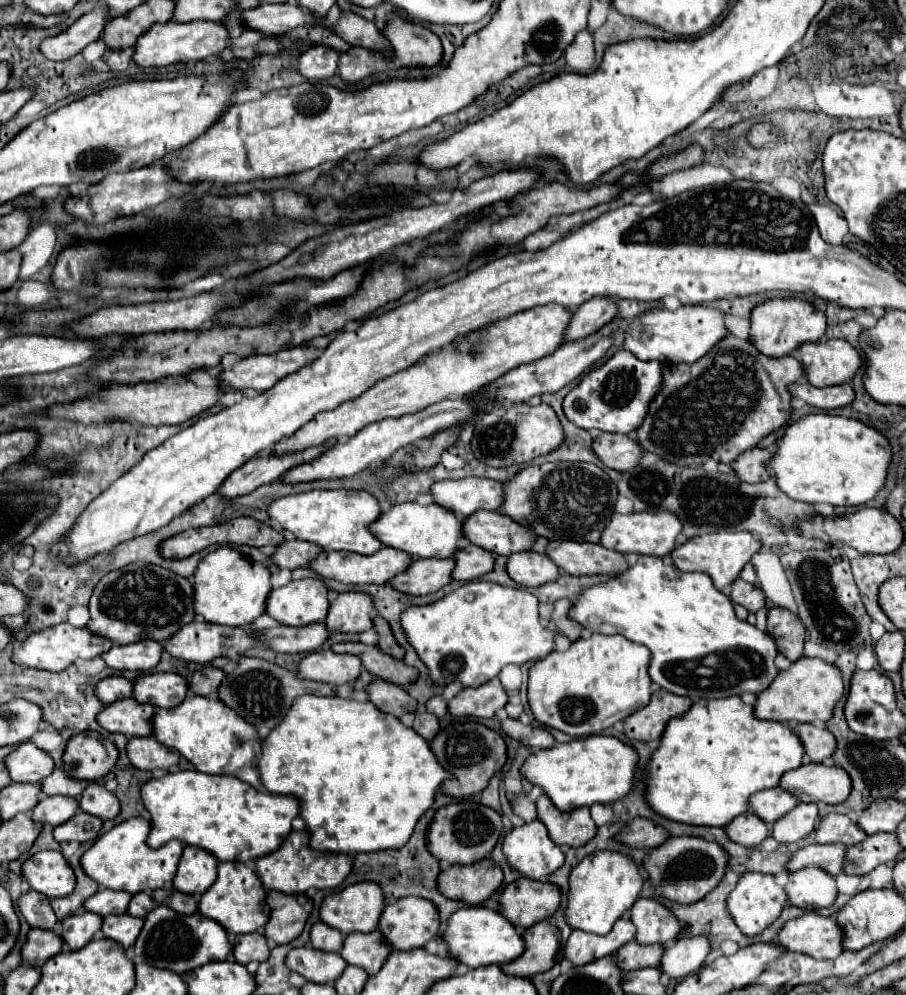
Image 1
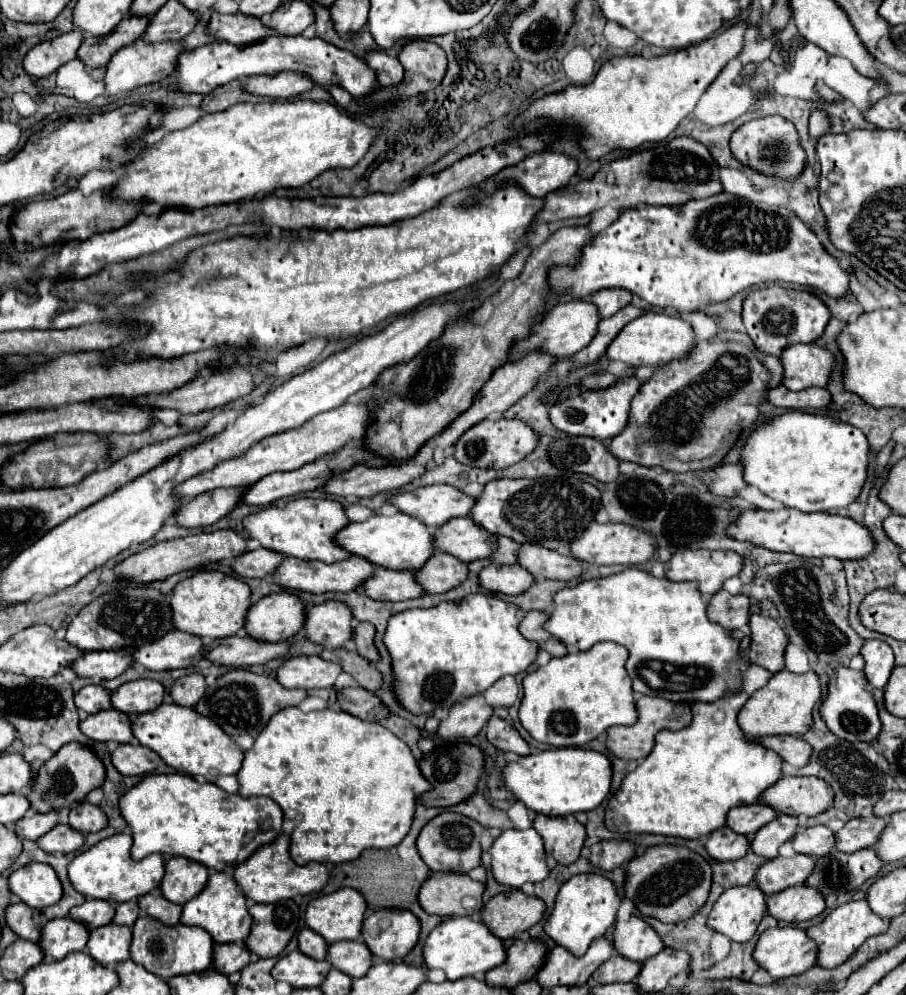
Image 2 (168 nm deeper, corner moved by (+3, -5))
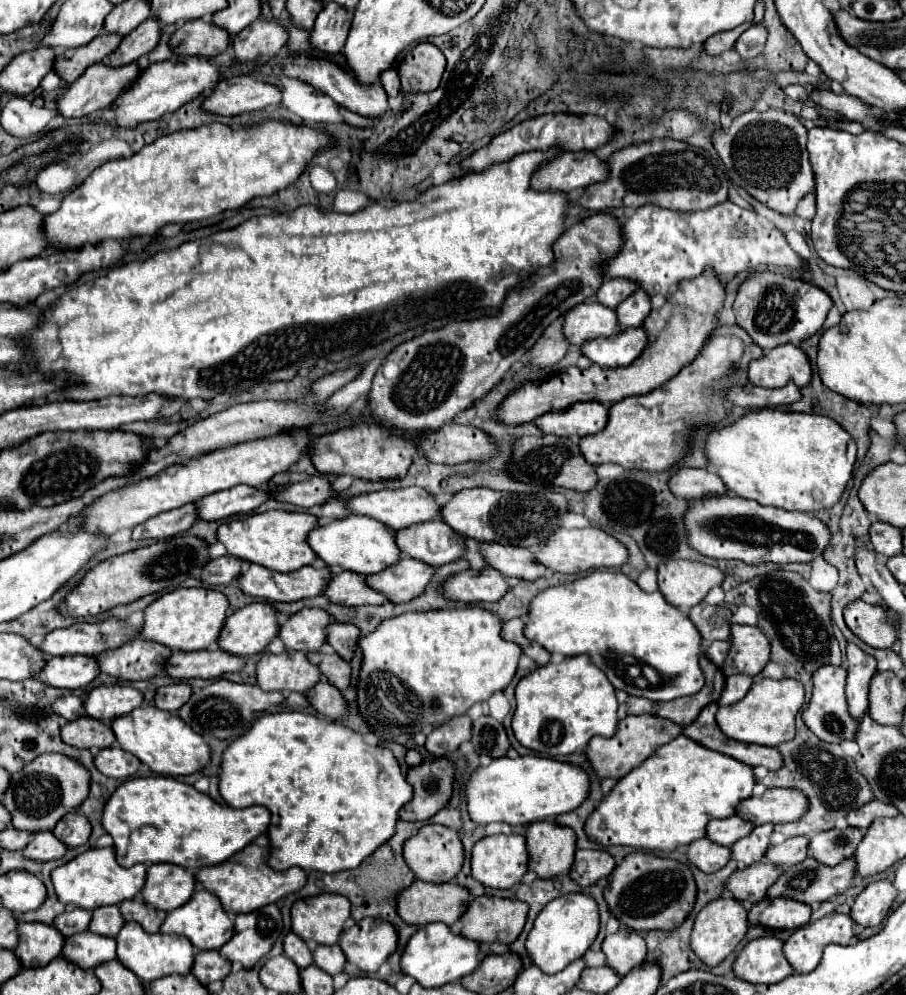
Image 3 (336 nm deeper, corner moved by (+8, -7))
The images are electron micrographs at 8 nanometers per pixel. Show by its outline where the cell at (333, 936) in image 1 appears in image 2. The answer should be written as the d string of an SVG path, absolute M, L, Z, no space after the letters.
M302 928L298 934L298 950L304 952L306 956L314 958L314 960L324 960L326 958L326 940L322 940L322 936L318 936L316 932L312 932L310 928Z

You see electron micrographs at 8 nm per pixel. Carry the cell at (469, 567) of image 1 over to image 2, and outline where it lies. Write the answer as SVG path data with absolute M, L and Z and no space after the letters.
M436 552L418 570L418 582L430 594L448 592L460 586L466 578L468 578L468 564L462 564L462 560L454 560L454 556L446 556L446 552Z

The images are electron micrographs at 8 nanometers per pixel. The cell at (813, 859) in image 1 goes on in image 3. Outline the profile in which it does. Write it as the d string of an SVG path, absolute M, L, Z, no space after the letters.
M757 862L735 870L731 878L725 880L725 890L729 890L735 900L749 900L755 904L765 898L765 890L779 878L781 872L781 866Z

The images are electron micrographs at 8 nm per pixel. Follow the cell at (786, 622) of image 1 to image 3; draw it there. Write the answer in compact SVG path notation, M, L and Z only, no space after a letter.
M731 624L731 648L721 666L725 676L749 674L757 676L769 662L771 646L757 626Z

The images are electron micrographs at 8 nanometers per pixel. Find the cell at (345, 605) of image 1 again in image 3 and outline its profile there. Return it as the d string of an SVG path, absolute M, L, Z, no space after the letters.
M303 608L301 612L287 618L279 628L279 638L291 650L321 648L327 636L331 616L321 608Z

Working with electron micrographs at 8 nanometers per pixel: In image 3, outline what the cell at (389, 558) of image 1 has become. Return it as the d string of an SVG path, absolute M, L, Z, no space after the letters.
M251 564L245 574L239 574L237 582L245 596L261 598L265 602L297 602L319 596L325 590L329 568L315 570L311 566L303 566L295 572L281 574Z

